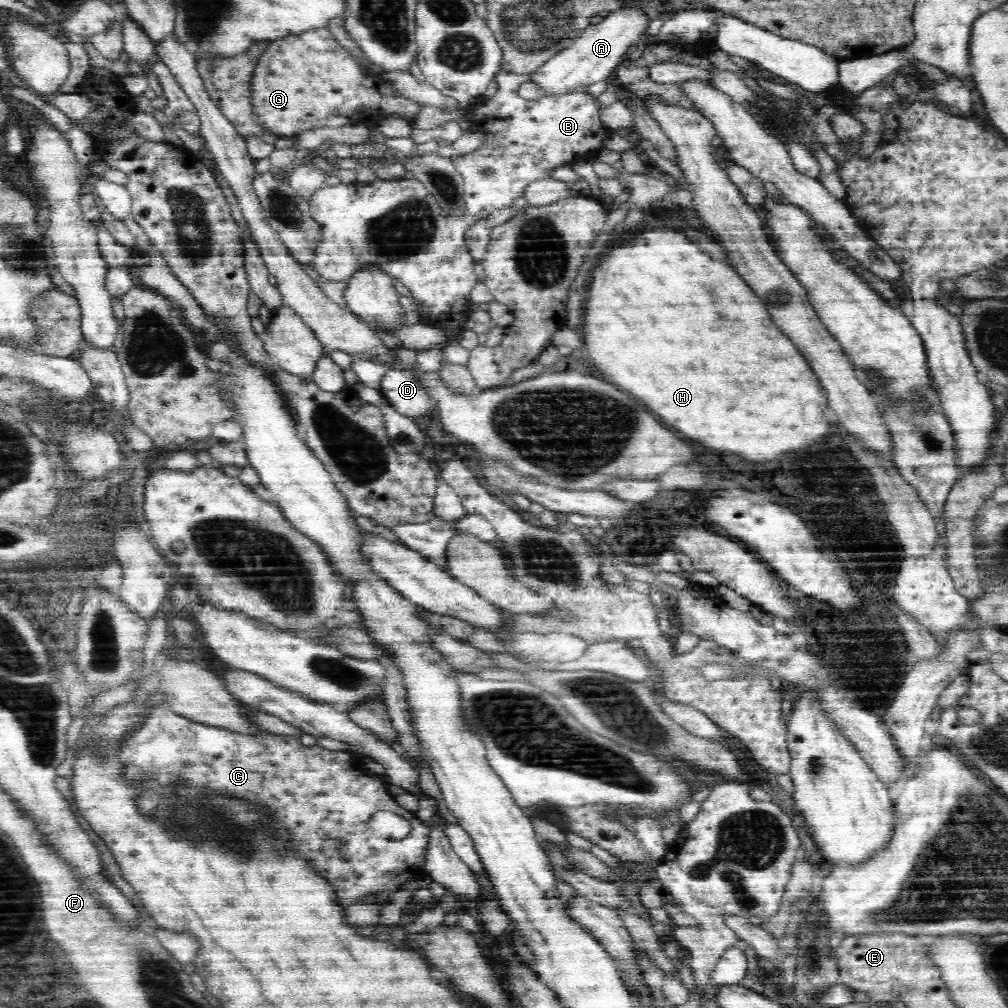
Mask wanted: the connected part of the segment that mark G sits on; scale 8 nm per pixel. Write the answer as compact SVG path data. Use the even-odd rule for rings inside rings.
M326 25L304 28L272 40L254 69L253 97L261 121L278 137L297 137L303 130L361 121L373 128L380 118L389 115L412 122L422 106L394 93L375 74L362 73Z

